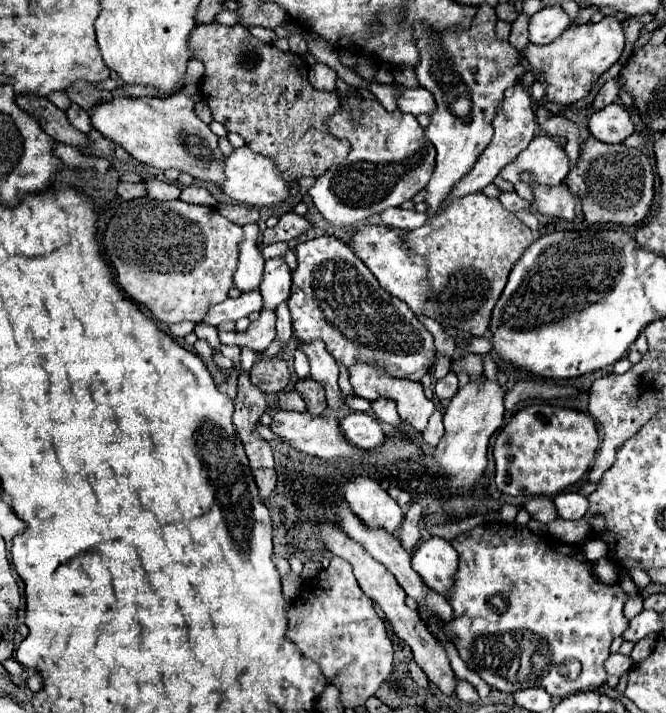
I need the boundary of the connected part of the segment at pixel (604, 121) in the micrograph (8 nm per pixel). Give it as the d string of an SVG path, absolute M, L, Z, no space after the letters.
M610 104L588 118L588 132L596 140L602 140L606 144L618 144L634 132L634 124L624 106Z

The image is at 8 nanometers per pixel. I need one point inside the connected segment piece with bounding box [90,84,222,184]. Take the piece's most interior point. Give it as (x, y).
(164, 132)

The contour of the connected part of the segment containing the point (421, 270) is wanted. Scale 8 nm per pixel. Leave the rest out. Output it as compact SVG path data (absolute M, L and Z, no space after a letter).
M360 226L352 234L352 250L372 270L384 290L404 300L414 314L422 314L422 306L430 290L426 284L420 284L420 280L426 280L426 260L412 256L396 230L386 226Z

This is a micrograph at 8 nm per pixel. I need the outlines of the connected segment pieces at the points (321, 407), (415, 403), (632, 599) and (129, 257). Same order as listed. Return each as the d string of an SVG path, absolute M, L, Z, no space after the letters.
M304 378L304 380L298 380L298 382L294 384L294 388L304 396L310 414L320 416L320 414L326 410L326 396L324 396L322 384L318 384L318 382L312 380L312 378Z
M360 364L360 366L352 366L350 368L350 382L354 386L356 396L362 396L366 400L378 400L378 398L392 398L398 404L398 414L404 422L408 422L414 430L424 432L424 428L428 426L428 418L432 416L432 412L436 410L434 402L428 400L424 396L424 388L420 382L412 382L412 380L398 380L398 378L390 378L384 374L382 368L378 366L368 366L368 364Z
M628 596L626 606L624 606L624 614L628 620L632 620L636 614L642 612L642 598L640 596Z
M138 198L138 200L130 200L130 202L122 202L120 204L120 212L114 214L106 226L106 232L104 232L104 254L108 258L108 262L114 266L116 274L118 274L118 284L120 288L138 304L146 306L152 316L158 320L158 322L164 322L164 324L174 324L174 322L182 322L182 320L190 320L190 322L200 322L202 320L202 314L206 314L206 310L218 302L224 302L228 298L228 290L232 286L232 276L234 276L234 270L238 266L238 246L240 246L240 240L244 236L244 230L242 226L230 222L228 218L220 216L220 212L212 206L194 206L194 204L188 204L188 202L182 202L182 200L170 200L170 202L160 202L160 200L152 200L152 198Z

